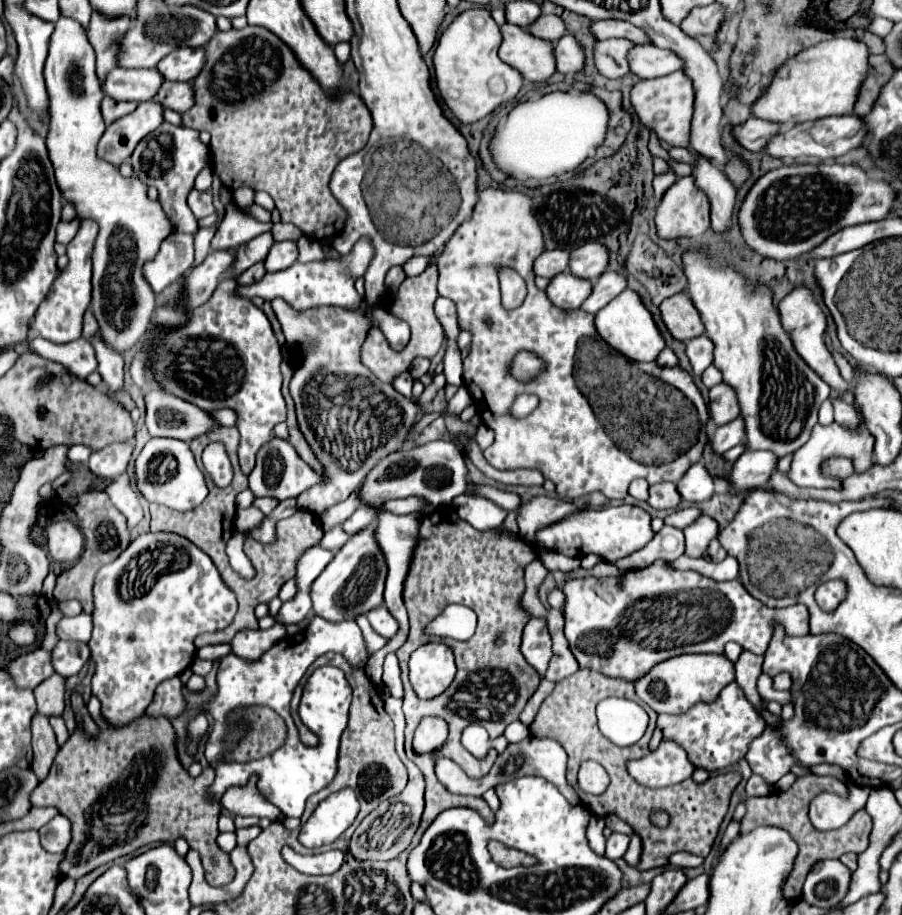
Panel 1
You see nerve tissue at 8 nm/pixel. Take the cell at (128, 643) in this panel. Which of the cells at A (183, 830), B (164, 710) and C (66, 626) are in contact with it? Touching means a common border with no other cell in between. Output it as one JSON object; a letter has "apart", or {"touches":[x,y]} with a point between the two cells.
{"A":{"touches":[127,724]},"B":{"touches":[155,689]},"C":{"touches":[92,628]}}

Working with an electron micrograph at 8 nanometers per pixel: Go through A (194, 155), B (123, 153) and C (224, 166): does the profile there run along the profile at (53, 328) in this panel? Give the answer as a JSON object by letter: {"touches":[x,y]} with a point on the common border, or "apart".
{"A":"apart","B":"apart","C":"apart"}

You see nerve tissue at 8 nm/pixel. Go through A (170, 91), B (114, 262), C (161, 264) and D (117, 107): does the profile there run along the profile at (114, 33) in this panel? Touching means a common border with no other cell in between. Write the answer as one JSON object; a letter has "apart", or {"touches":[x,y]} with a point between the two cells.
{"A":"apart","B":{"touches":[94,56]},"C":"apart","D":"apart"}

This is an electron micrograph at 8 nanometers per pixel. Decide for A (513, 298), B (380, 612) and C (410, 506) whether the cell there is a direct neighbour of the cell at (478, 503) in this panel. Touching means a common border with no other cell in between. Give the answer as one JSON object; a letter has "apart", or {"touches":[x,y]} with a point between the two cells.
{"A":"apart","B":"apart","C":"apart"}

